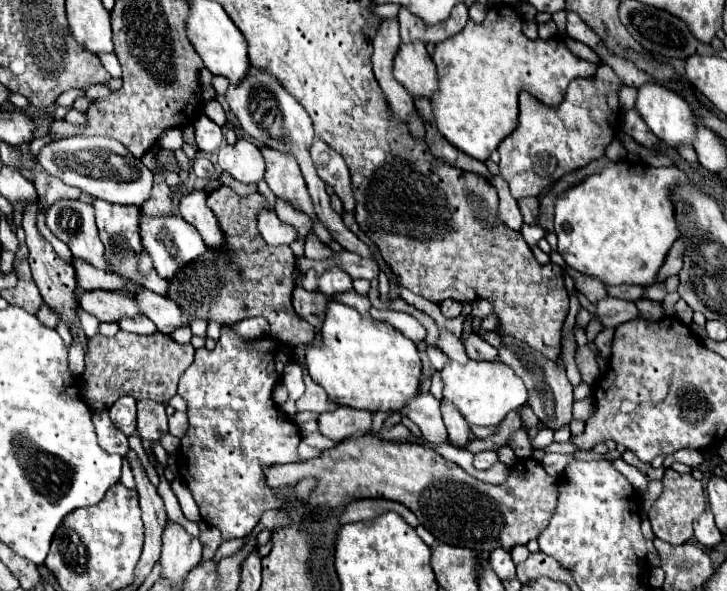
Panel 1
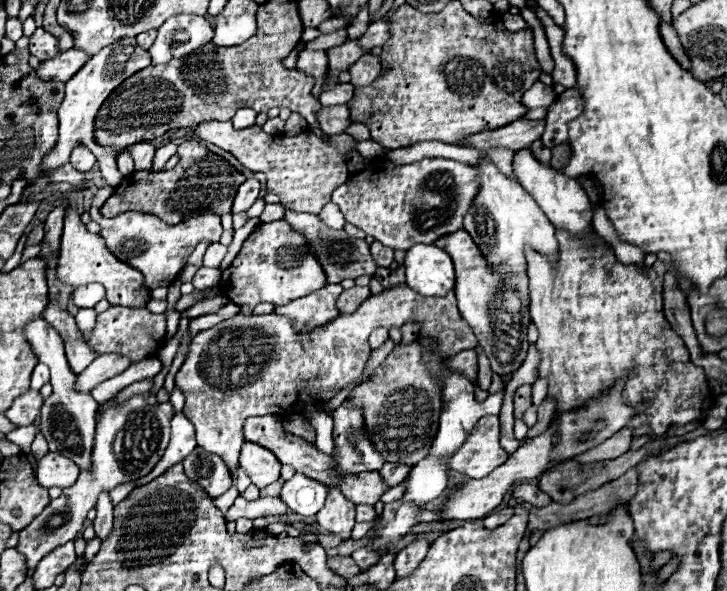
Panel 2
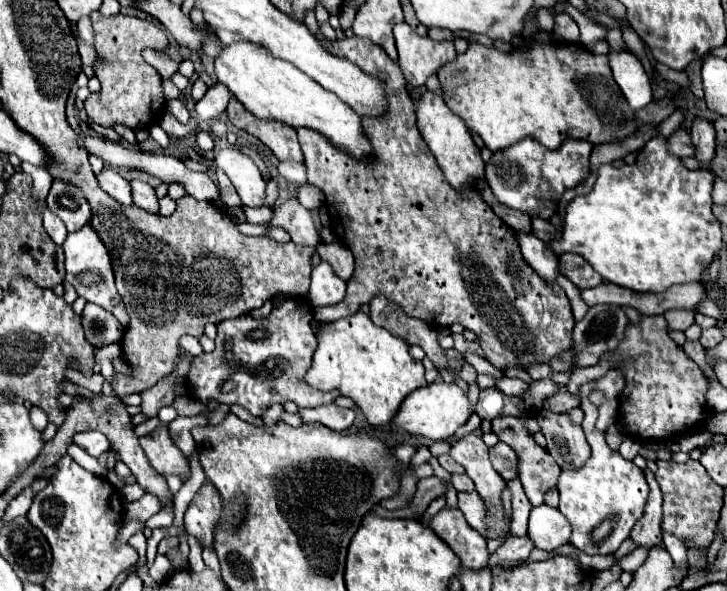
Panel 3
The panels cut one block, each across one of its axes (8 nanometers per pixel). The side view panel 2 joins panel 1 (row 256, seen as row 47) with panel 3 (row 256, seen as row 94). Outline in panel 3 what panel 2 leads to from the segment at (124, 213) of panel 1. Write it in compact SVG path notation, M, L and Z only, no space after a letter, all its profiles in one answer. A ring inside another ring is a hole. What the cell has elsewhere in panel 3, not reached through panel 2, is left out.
M84 226L82 230L68 234L62 248L64 248L64 256L66 256L66 262L64 262L66 264L66 282L74 286L78 296L82 296L88 302L94 302L94 304L106 308L108 312L112 312L120 320L120 324L126 328L128 326L128 314L126 314L126 308L122 304L122 298L114 286L114 274L112 274L108 250L104 250L104 244L100 242L98 234L90 226Z

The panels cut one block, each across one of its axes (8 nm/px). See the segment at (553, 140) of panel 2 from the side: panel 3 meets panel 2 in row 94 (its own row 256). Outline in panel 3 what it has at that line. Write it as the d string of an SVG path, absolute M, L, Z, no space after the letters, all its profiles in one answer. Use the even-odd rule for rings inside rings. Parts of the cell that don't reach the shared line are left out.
M562 254L558 258L558 268L560 268L560 274L572 280L580 290L602 284L600 274L578 254Z

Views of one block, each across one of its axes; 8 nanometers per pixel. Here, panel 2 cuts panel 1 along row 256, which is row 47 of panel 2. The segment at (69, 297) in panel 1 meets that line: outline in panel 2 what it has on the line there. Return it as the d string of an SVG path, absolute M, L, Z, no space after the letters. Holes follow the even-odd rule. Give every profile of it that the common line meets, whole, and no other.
M38 28L32 36L30 36L30 44L28 50L32 56L44 60L44 58L54 58L56 54L60 54L58 48L58 38L54 38L52 34L48 34L46 30Z

